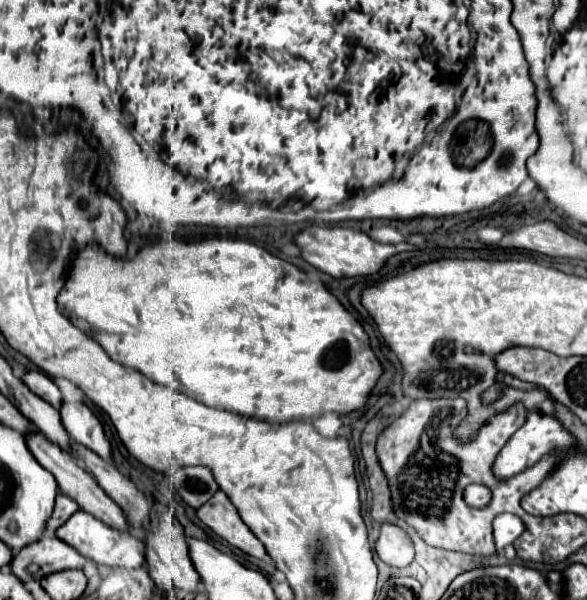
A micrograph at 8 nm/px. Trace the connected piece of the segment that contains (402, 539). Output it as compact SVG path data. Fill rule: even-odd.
M393 524L381 526L379 538L375 542L375 552L385 564L395 568L409 566L415 556L411 538L399 526L393 526Z

